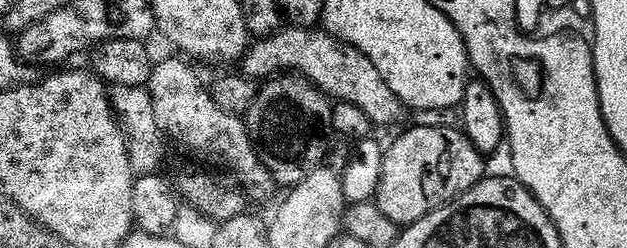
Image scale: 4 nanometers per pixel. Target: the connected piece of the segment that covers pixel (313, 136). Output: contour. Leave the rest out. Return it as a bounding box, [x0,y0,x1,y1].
[245,72,332,188]

